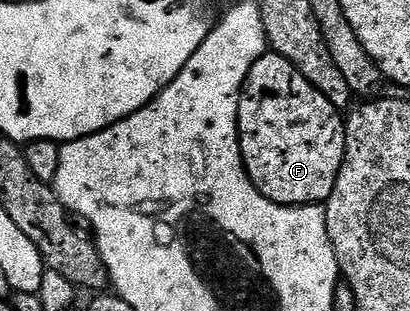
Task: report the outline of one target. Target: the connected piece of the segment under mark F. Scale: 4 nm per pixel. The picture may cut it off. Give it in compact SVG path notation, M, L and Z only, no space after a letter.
M269 51L260 56L254 67L250 67L244 90L240 92L238 127L244 166L262 196L276 205L327 202L334 191L346 151L346 121L341 110L336 109L334 103L330 103L330 99L314 88L290 62L282 59L282 55Z

